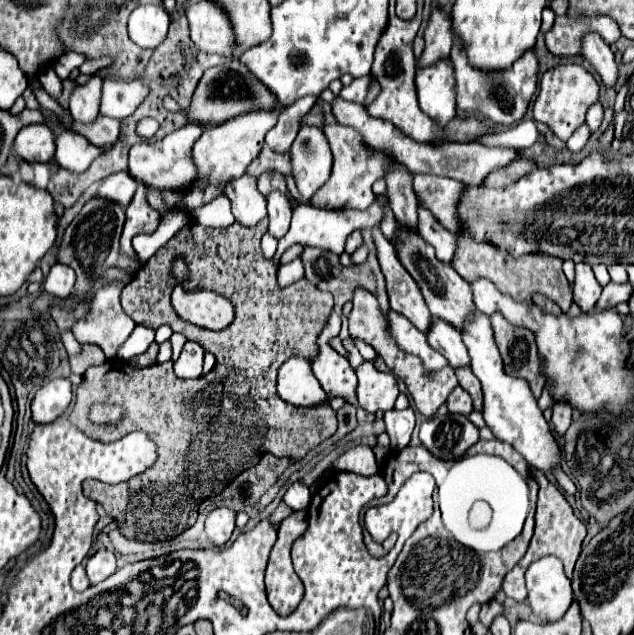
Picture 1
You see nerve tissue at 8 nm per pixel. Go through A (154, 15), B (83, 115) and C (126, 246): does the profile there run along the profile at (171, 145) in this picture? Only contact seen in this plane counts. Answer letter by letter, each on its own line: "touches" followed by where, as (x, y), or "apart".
A: apart
B: apart
C: touches (147, 185)

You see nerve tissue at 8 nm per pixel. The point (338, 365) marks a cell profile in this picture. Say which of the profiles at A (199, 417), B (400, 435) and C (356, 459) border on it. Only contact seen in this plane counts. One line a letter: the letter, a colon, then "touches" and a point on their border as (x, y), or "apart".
A: touches (319, 336)
B: apart
C: apart

